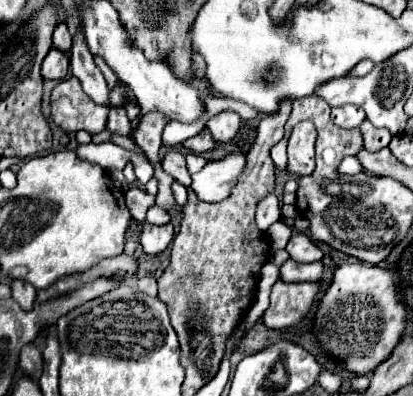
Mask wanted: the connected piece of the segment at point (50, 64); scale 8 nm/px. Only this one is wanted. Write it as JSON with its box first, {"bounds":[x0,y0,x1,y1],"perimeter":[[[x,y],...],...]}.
{"bounds":[43,46,69,80],"perimeter":[[[55,46],[49,50],[49,54],[43,60],[43,78],[63,80],[69,72],[69,54],[63,50],[55,50]]]}

